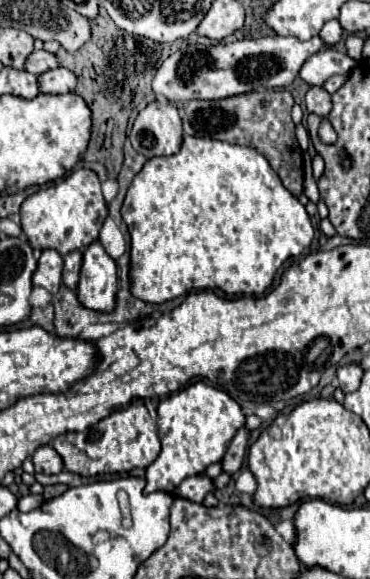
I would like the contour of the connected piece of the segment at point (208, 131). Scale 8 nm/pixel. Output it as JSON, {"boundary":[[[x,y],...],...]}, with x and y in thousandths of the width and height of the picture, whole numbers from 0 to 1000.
{"boundary":[[[708,154],[670,157],[654,164],[632,164],[595,174],[524,171],[497,185],[497,230],[524,237],[568,237],[589,244],[611,244],[622,250],[665,250],[686,254],[703,268],[719,268],[735,292],[757,302],[762,320],[805,340],[816,333],[816,261],[795,233],[795,212],[784,202],[795,171],[778,157]]]}

